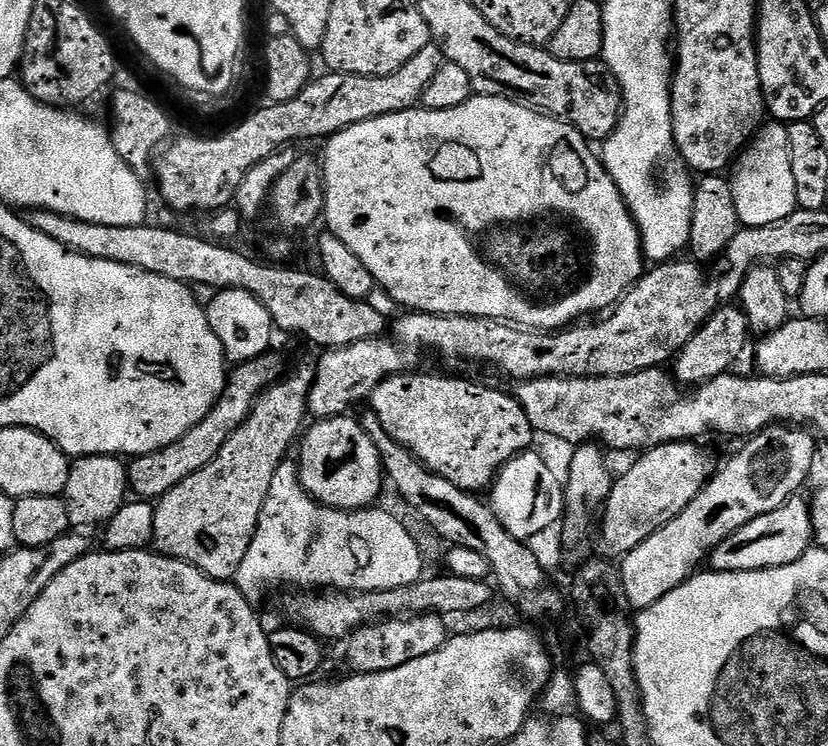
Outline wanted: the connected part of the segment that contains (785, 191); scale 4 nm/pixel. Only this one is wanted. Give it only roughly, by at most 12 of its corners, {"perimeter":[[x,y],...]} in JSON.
{"perimeter":[[765,122],[730,168],[746,228],[797,211],[788,124]]}

